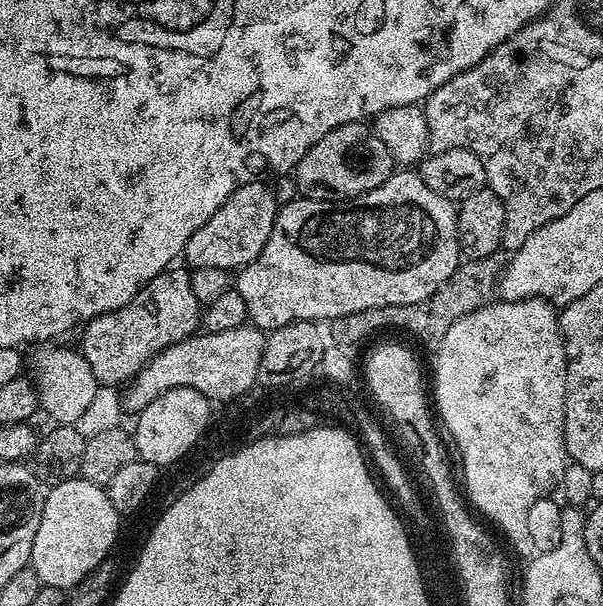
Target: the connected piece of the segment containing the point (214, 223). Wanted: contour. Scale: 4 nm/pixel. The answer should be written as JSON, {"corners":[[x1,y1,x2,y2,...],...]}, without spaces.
{"corners":[[253,179,250,183,239,185,234,195,230,195,230,199,226,199,226,203,222,203,222,207,218,207,218,211,214,211,214,215,210,215,210,219,206,219,206,223,202,223,202,227,198,227,194,235,190,235,182,257,183,260,189,261,187,264,192,269,218,267,229,271,239,271,254,259,258,259,258,255,262,255,262,247,266,247,266,239,270,239,270,231,274,227,278,206,273,190,267,184,264,186,260,181,263,180]]}

